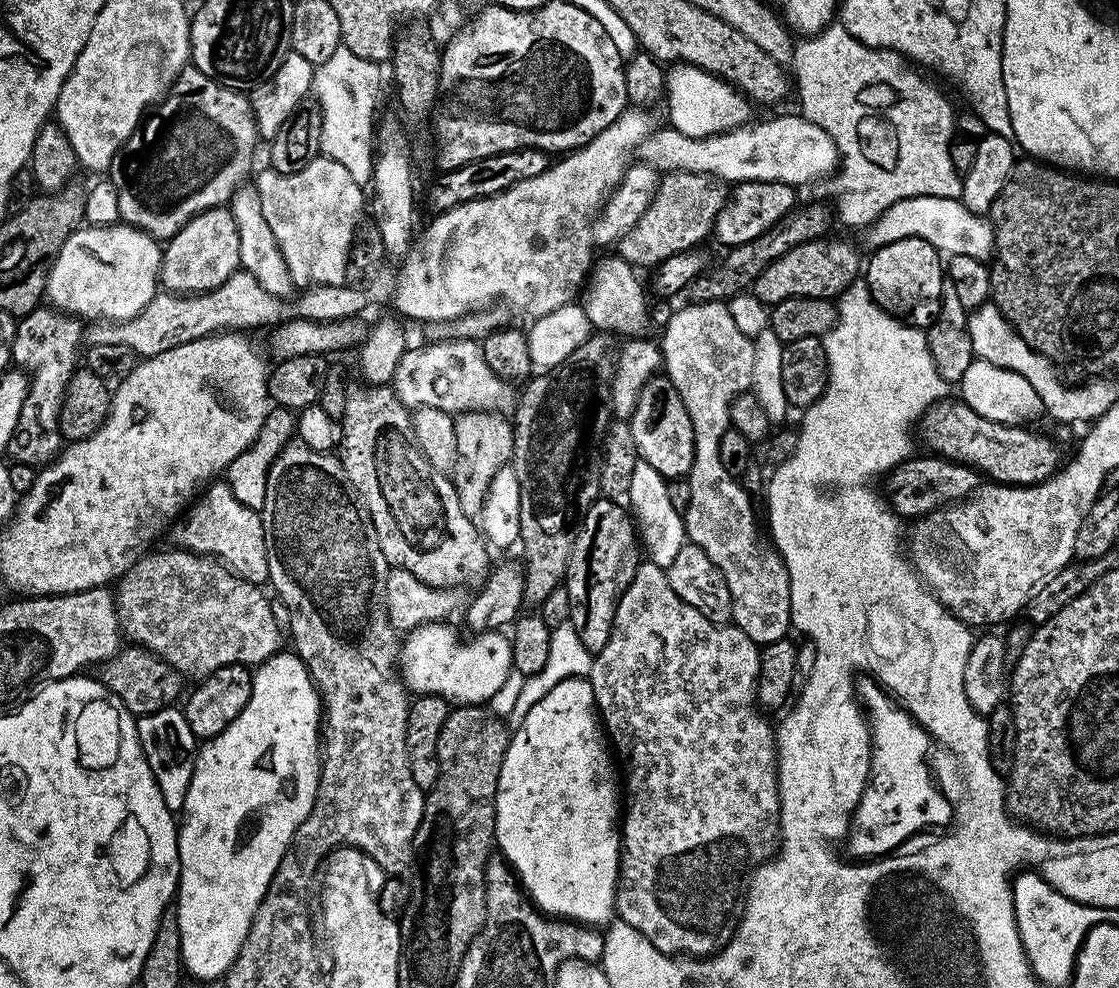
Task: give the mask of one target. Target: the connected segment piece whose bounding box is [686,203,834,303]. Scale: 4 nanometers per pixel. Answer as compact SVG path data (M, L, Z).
M808 203L797 207L779 226L770 232L764 233L754 242L742 243L737 247L731 248L726 252L726 256L720 268L714 272L711 270L701 273L686 288L687 299L691 303L704 303L714 300L728 300L733 295L743 293L746 287L749 287L756 281L758 274L766 265L777 260L782 254L786 254L796 244L806 240L819 240L825 235L824 232L834 224L834 212L827 203L824 203L821 209L811 209Z

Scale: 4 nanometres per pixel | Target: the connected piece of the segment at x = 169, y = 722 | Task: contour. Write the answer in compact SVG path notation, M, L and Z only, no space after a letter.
M169 706L148 715L141 715L136 720L136 729L146 762L160 787L162 802L166 802L166 806L174 814L183 813L186 790L196 769L198 751L198 738L190 730L188 719L179 707Z

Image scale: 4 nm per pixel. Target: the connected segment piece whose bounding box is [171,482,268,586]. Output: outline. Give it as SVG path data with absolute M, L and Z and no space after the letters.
M228 483L207 485L199 499L187 509L183 520L184 529L173 534L173 545L183 545L187 551L213 557L251 584L260 586L268 580L268 540L264 536L261 513L250 510L250 506L242 506Z

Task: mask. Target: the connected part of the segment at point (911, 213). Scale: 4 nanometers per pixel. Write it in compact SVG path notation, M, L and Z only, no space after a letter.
M908 197L885 210L875 221L860 231L860 242L873 252L907 237L918 237L931 245L936 251L951 257L964 256L979 261L987 261L993 255L995 229L979 213L965 207L963 201L948 197Z

